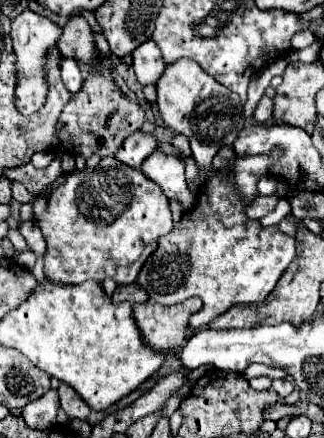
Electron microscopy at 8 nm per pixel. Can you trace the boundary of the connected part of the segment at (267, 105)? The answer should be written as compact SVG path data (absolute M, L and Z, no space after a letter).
M262 97L262 101L258 103L258 107L256 107L256 111L254 111L254 119L256 119L258 123L266 123L270 117L272 117L272 99Z

